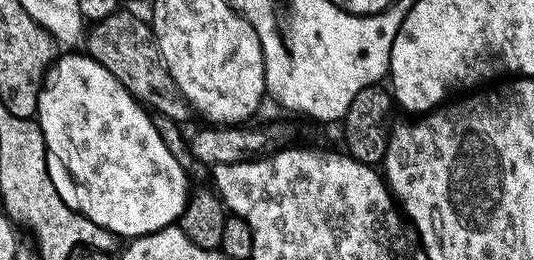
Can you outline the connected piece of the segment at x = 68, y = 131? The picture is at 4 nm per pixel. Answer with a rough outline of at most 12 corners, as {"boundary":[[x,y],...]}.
{"boundary":[[88,52],[35,120],[67,207],[118,239],[180,222],[187,170]]}

